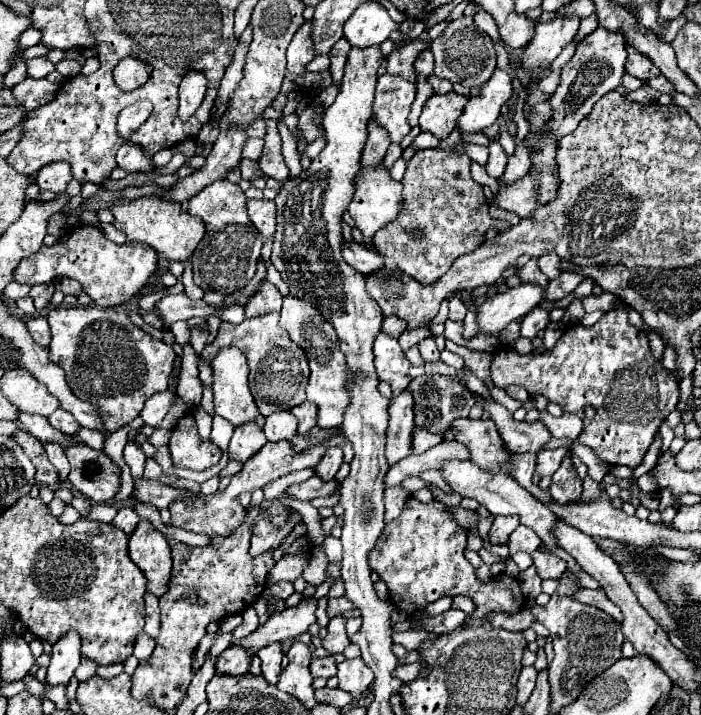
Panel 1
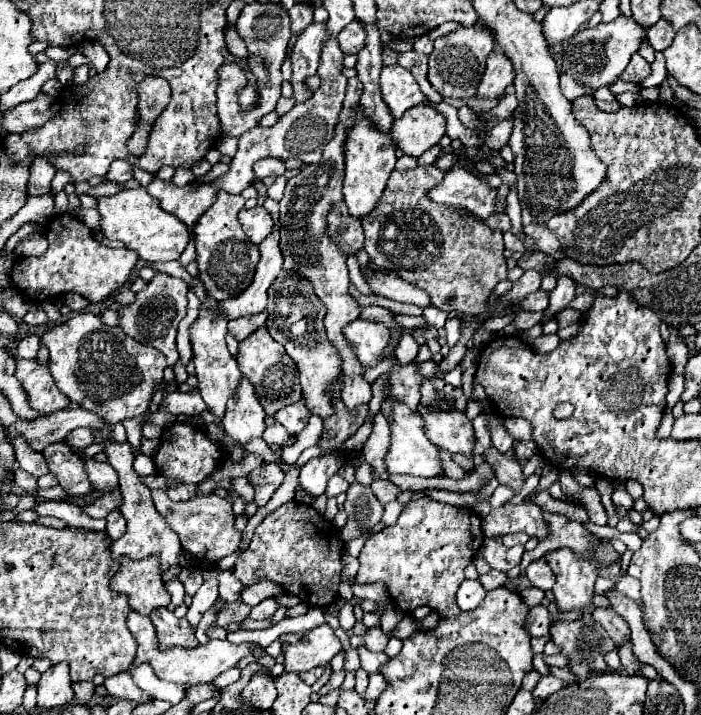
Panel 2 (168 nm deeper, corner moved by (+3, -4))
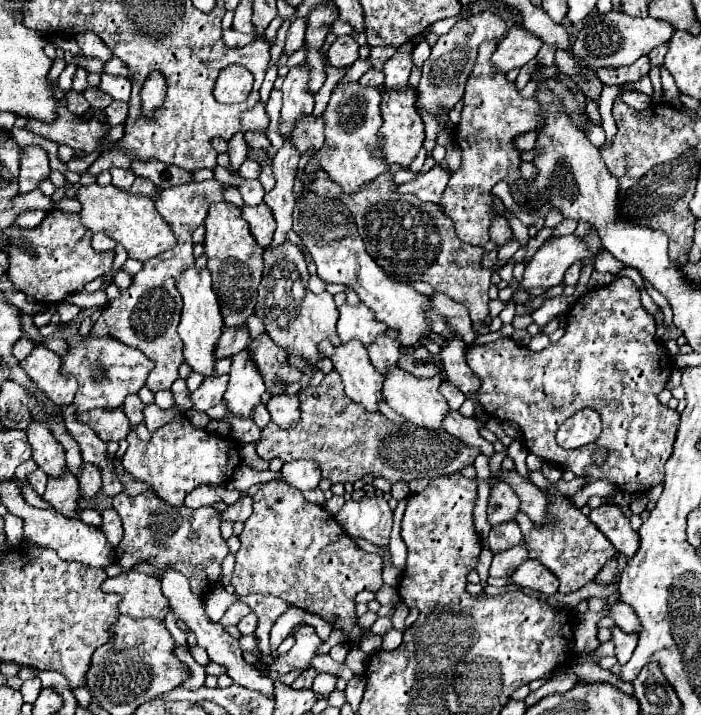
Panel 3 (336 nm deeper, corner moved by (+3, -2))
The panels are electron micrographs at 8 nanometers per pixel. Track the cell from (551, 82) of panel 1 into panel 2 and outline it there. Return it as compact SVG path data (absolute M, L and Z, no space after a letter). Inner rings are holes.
M561 73L561 91L569 101L575 101L577 97L583 95L583 87L575 79L571 79L567 73Z

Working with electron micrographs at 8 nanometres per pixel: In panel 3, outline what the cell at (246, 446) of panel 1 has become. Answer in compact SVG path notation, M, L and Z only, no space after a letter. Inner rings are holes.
M245 347L241 353L233 357L229 377L231 379L223 401L227 403L231 413L239 417L251 417L253 407L261 403L261 393L265 391L265 383L261 379L261 373L257 371L249 347Z

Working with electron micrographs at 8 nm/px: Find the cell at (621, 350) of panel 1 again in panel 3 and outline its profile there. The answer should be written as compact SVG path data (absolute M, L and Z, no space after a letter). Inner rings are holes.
M621 277L605 287L591 289L571 307L567 315L565 335L539 353L533 353L529 347L517 345L517 341L509 337L467 349L467 363L473 371L477 371L477 377L481 379L479 403L495 419L515 421L523 433L523 439L527 437L527 449L543 461L557 463L561 469L573 471L575 477L587 477L587 483L605 479L627 495L645 493L647 489L663 481L663 465L673 451L675 433L679 427L679 413L667 409L657 401L657 393L665 387L667 377L671 375L671 359L655 341L655 327L655 319L643 309L639 289L631 279ZM583 407L591 407L601 415L603 431L599 439L593 441L593 445L581 449L559 447L555 441L559 423L563 423ZM599 445L605 445L609 449L609 457L603 467L591 465L591 455Z

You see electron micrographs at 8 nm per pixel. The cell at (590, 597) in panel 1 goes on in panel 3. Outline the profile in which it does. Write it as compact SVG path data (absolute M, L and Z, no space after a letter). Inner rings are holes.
M613 627L611 633L613 633L613 643L615 643L617 663L625 665L631 659L635 647L637 647L637 635L627 635L619 627Z

